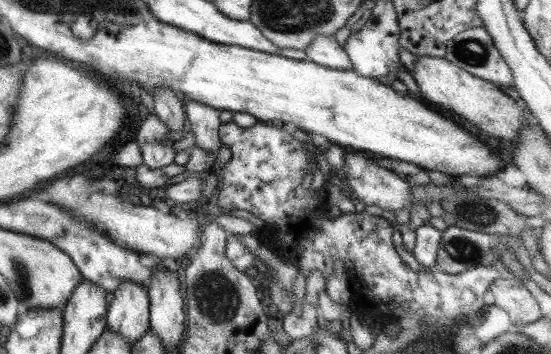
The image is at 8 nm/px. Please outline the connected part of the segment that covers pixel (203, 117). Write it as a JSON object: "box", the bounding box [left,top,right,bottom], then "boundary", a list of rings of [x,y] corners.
{"box":[184,99,222,154],"boundary":[[[191,99],[185,103],[184,112],[191,131],[190,145],[197,145],[203,151],[211,151],[216,154],[220,145],[218,128],[222,125],[218,119],[220,110]]]}

